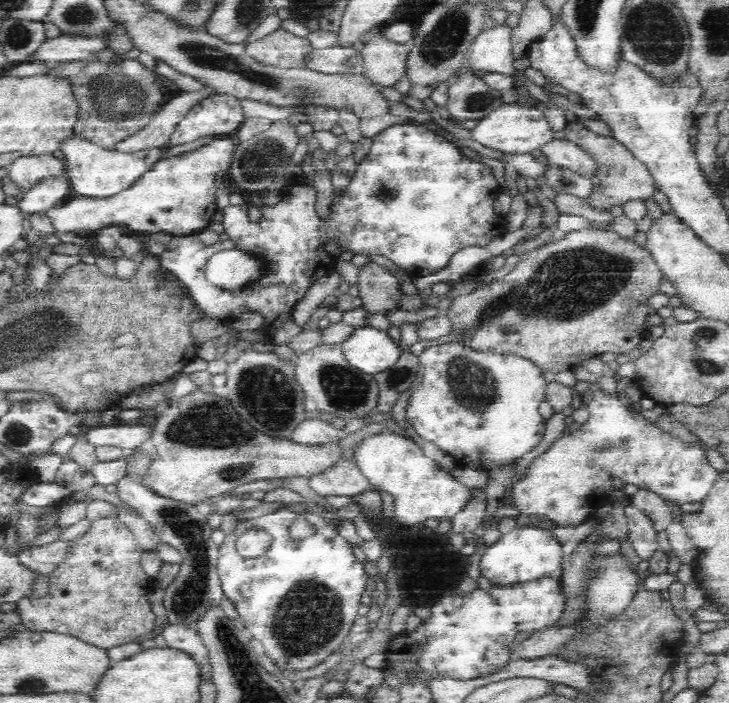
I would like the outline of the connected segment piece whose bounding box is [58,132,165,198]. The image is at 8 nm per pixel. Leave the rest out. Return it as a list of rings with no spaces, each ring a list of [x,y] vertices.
[[[74,132],[60,139],[58,150],[64,154],[64,173],[73,196],[84,198],[110,198],[130,188],[151,166],[160,160],[164,147],[123,153],[115,148],[105,148]]]

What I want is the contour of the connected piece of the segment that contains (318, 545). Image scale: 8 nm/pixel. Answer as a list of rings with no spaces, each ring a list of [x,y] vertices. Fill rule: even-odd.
[[[288,506],[256,519],[240,520],[236,532],[226,536],[219,546],[217,565],[223,594],[244,620],[245,627],[252,633],[252,641],[283,672],[310,670],[326,662],[332,654],[338,652],[342,642],[353,635],[350,628],[359,617],[358,608],[362,604],[362,593],[366,591],[368,575],[364,571],[365,565],[354,557],[352,544],[342,538],[336,529],[332,529],[325,514],[311,508]],[[298,518],[308,522],[312,530],[310,536],[292,538],[292,526],[298,522]],[[249,529],[261,529],[272,538],[268,550],[258,558],[242,558],[235,547],[237,539]]]

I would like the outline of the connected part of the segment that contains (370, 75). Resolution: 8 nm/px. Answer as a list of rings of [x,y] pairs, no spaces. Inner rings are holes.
[[[382,31],[365,44],[360,53],[363,59],[363,75],[376,86],[396,88],[408,74],[412,42],[394,43],[383,37]]]

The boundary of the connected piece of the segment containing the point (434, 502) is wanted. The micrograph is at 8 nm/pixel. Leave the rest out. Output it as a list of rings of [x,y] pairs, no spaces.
[[[389,430],[362,438],[349,451],[349,458],[374,486],[374,491],[388,492],[394,498],[395,518],[404,526],[424,523],[428,518],[438,522],[451,521],[475,498],[469,486],[458,482],[448,471],[441,469],[436,461],[426,457],[412,438]]]

